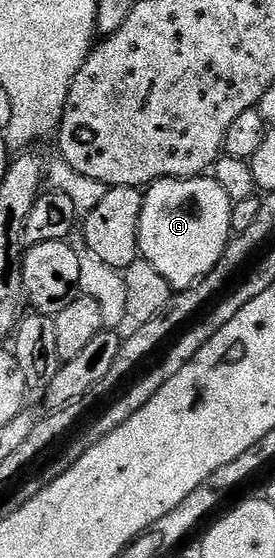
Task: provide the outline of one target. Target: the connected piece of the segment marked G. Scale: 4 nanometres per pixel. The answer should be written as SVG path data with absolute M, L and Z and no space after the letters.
M203 175L201 177L169 177L168 179L160 179L154 182L145 190L142 198L142 210L140 211L140 231L138 232L138 251L141 260L151 264L167 280L171 290L185 291L187 289L193 289L198 282L207 277L212 270L216 267L216 263L220 263L220 255L224 255L226 246L230 244L232 240L232 234L230 232L230 211L232 203L228 199L228 195L224 195L223 189L220 187L220 183L214 181L213 176Z

